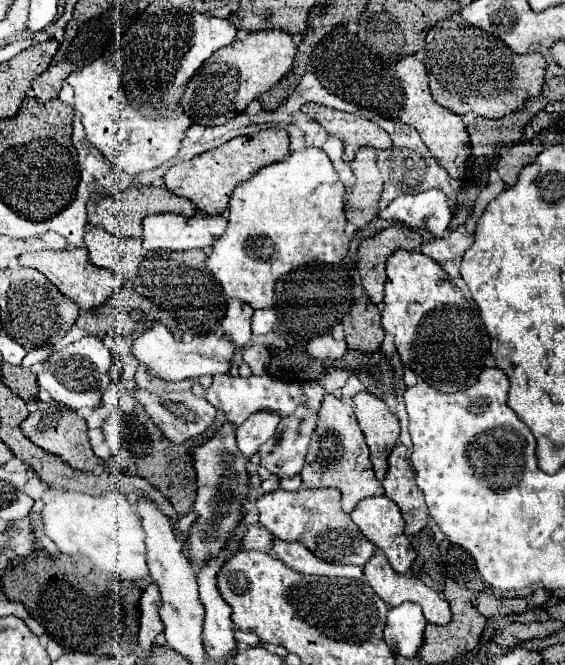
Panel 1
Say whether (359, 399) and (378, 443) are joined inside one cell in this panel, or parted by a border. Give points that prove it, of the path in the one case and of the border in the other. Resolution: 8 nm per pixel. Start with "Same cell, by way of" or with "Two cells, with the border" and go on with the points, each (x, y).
Same cell, by way of (381, 436)

